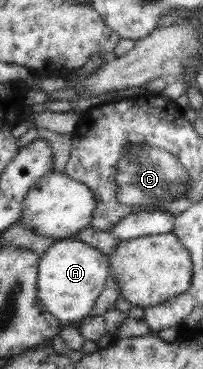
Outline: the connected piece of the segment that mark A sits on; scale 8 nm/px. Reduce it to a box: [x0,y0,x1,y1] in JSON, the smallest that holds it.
[36,240,108,326]

